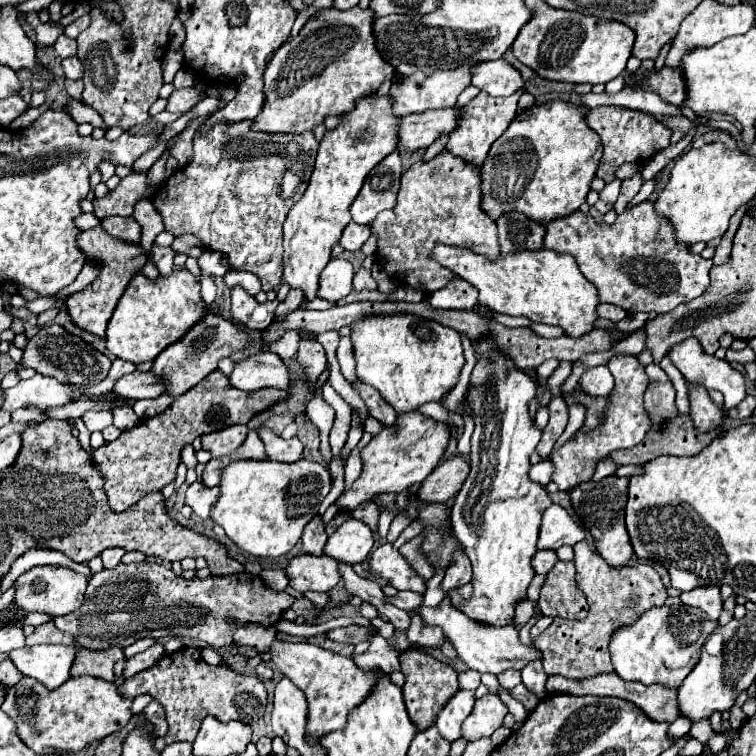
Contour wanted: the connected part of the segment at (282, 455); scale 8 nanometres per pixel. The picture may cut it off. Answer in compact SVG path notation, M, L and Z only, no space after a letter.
M258 427L258 435L266 445L266 455L272 461L284 461L284 463L292 463L302 459L302 443L296 439L282 439L280 435L272 435L272 429L268 427Z

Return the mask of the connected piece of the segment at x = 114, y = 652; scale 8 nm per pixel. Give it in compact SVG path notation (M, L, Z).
M78 645L76 665L72 665L72 675L92 675L106 681L114 681L114 663L124 657L120 647L110 647L104 651L90 651Z

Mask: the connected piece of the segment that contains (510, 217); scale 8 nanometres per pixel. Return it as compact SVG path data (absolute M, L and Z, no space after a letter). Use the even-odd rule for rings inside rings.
M504 213L496 219L496 225L502 253L542 247L544 225L526 217L524 213Z

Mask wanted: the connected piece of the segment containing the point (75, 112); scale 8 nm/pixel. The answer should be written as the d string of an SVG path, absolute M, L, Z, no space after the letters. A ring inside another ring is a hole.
M68 99L68 103L64 105L64 111L68 111L68 115L72 115L76 123L90 123L94 127L104 127L104 123L100 121L100 115L92 107L84 105L82 101Z

